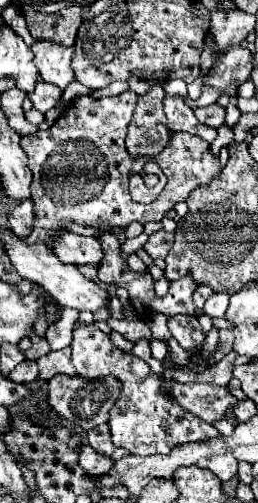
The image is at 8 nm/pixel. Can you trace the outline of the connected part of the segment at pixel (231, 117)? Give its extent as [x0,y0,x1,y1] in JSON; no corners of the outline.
[226,95,240,127]

